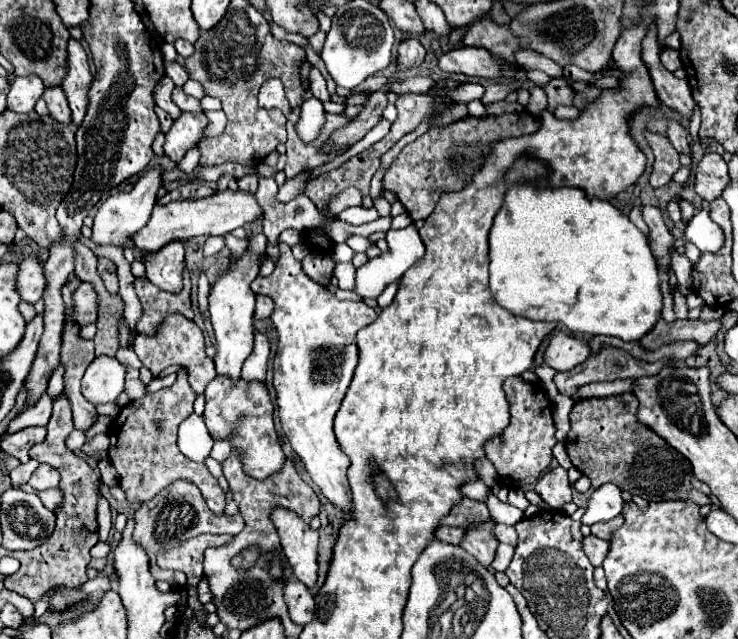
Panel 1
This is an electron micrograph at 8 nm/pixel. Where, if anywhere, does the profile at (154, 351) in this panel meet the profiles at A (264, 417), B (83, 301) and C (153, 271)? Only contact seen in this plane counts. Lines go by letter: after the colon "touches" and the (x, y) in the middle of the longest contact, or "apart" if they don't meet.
A: touches (208, 384)
B: apart
C: apart

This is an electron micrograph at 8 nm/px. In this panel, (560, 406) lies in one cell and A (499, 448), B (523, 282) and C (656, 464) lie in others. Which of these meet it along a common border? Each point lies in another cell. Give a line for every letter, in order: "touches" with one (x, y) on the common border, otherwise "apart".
A: touches (553, 422)
B: apart
C: touches (569, 421)

